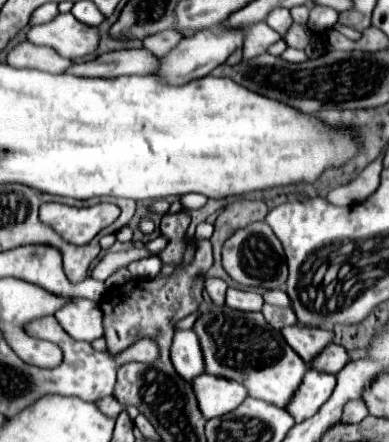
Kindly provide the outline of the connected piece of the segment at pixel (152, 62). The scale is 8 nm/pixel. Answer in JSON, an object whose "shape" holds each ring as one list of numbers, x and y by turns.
{"shape":[[146,48,132,50,116,50,108,54,100,54,90,62,74,64,70,74,80,76,100,76,100,78,116,78,124,74,156,74,160,68,160,58]]}

